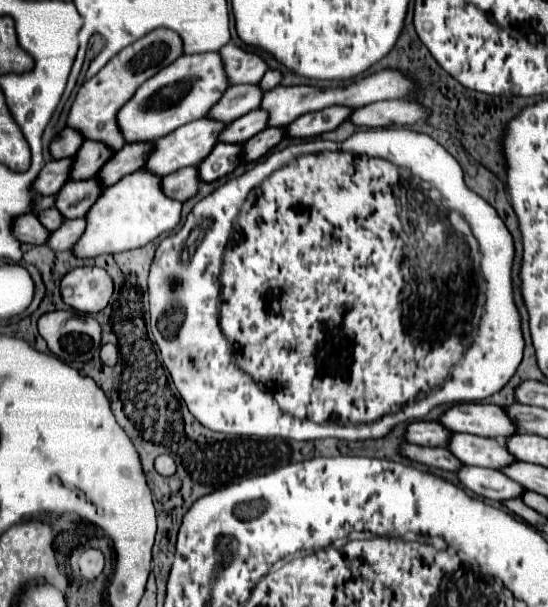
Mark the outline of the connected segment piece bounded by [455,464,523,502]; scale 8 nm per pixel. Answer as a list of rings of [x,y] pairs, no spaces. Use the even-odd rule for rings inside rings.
[[[463,464],[455,474],[465,488],[489,500],[501,502],[507,498],[519,498],[523,492],[521,484],[515,484],[511,478],[507,478],[499,470]]]

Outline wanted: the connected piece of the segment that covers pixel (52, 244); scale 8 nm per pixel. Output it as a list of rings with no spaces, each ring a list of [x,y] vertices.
[[[85,218],[65,220],[57,230],[53,230],[53,232],[49,234],[45,246],[49,246],[53,252],[71,250],[83,230],[85,230]]]

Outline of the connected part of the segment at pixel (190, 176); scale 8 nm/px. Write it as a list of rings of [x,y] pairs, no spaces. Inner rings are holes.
[[[185,168],[181,172],[173,172],[173,176],[163,176],[161,180],[161,190],[165,196],[185,202],[199,190],[199,180],[197,180],[197,168]]]

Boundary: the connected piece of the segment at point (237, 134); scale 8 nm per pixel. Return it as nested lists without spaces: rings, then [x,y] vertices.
[[[253,110],[251,114],[245,114],[233,122],[229,122],[221,134],[217,136],[217,142],[225,142],[225,144],[245,144],[249,138],[253,138],[257,132],[261,132],[265,128],[265,112],[261,110]]]

